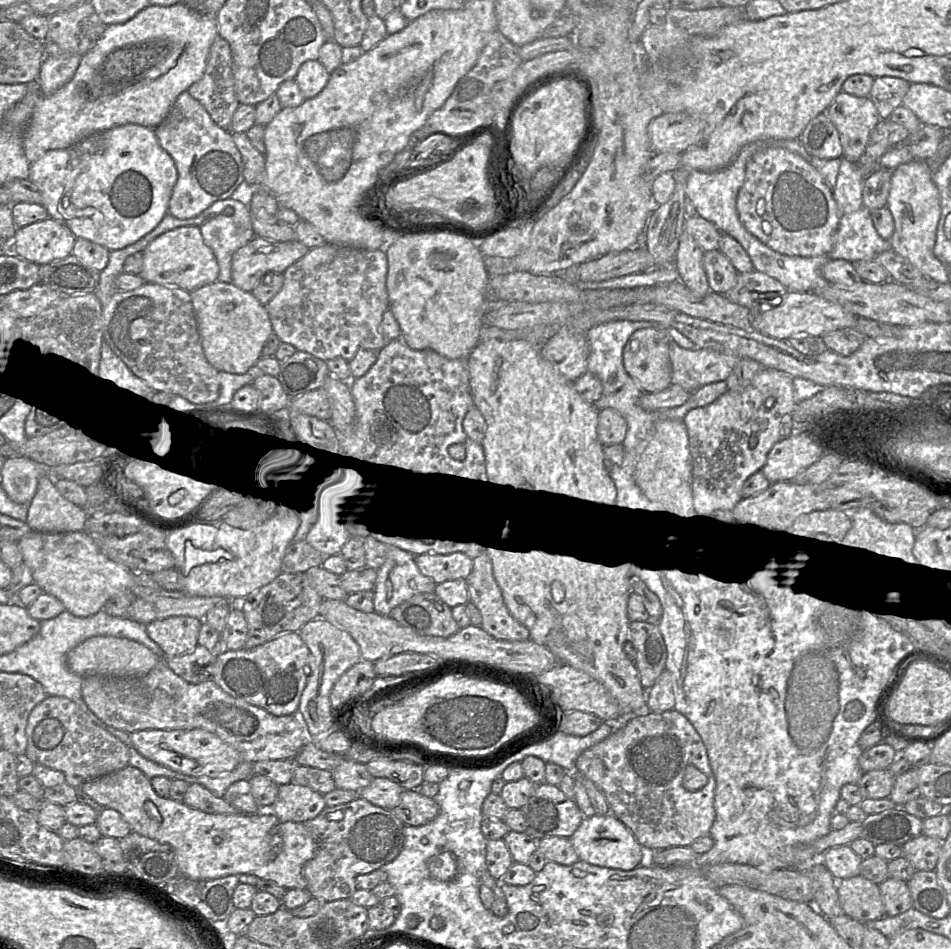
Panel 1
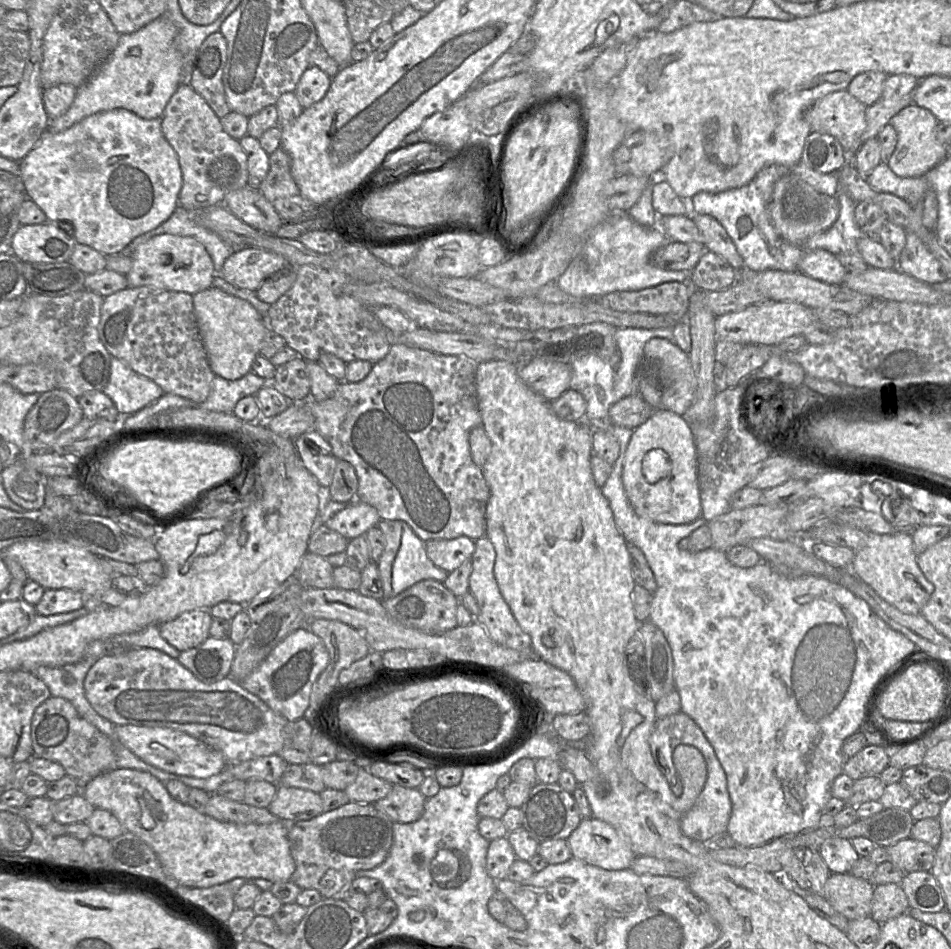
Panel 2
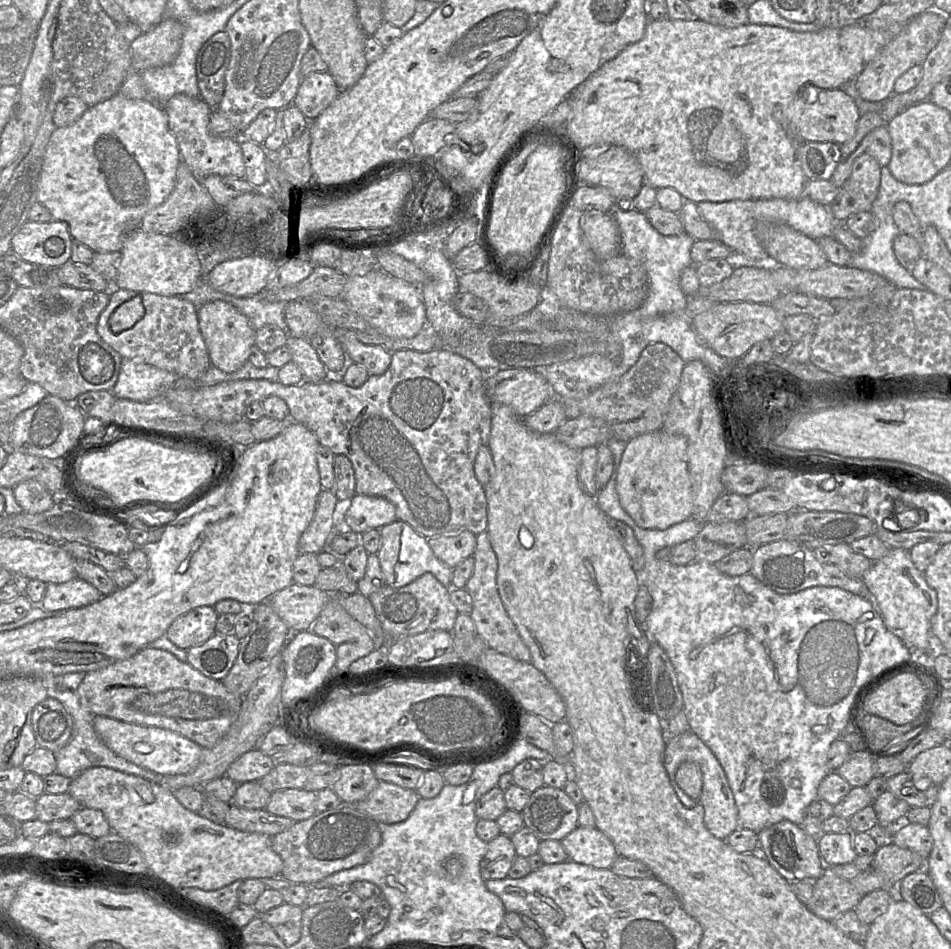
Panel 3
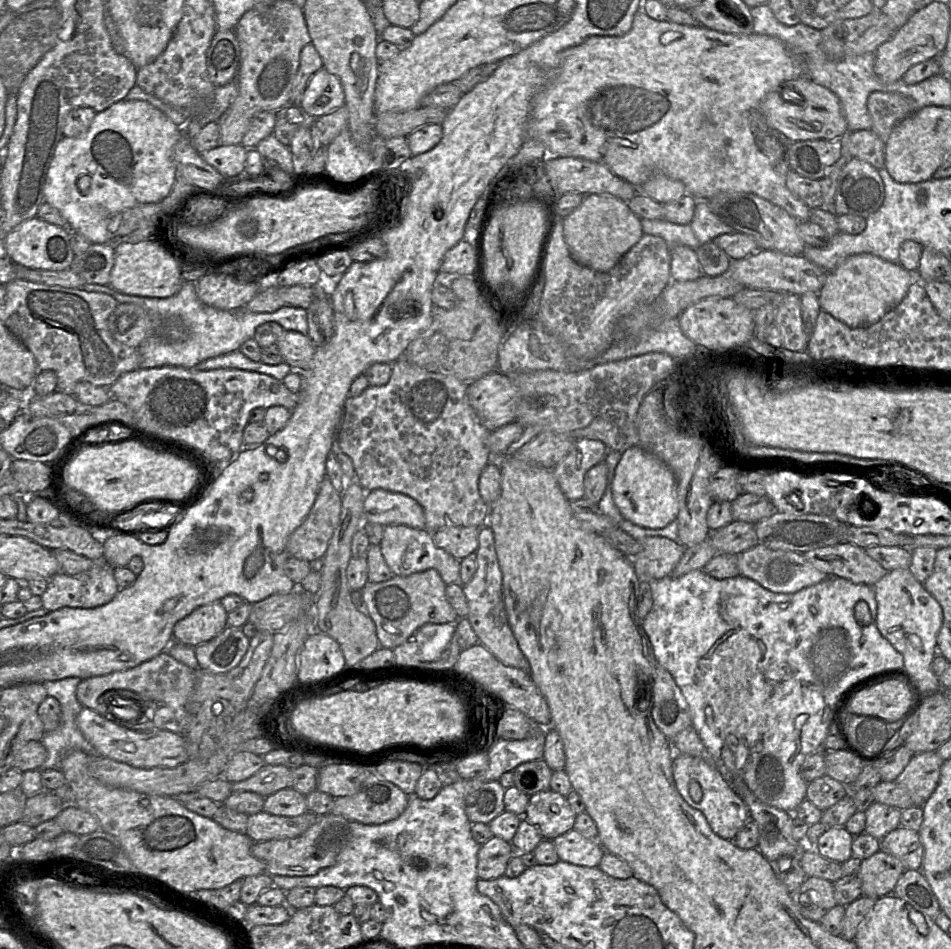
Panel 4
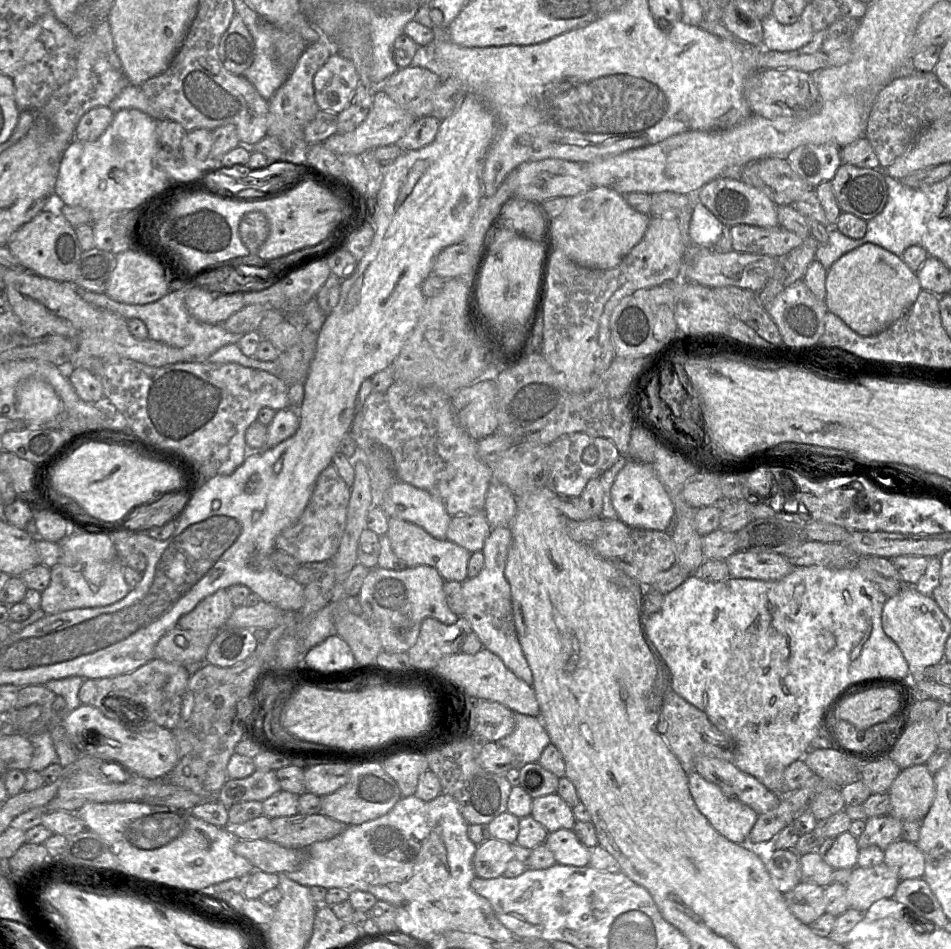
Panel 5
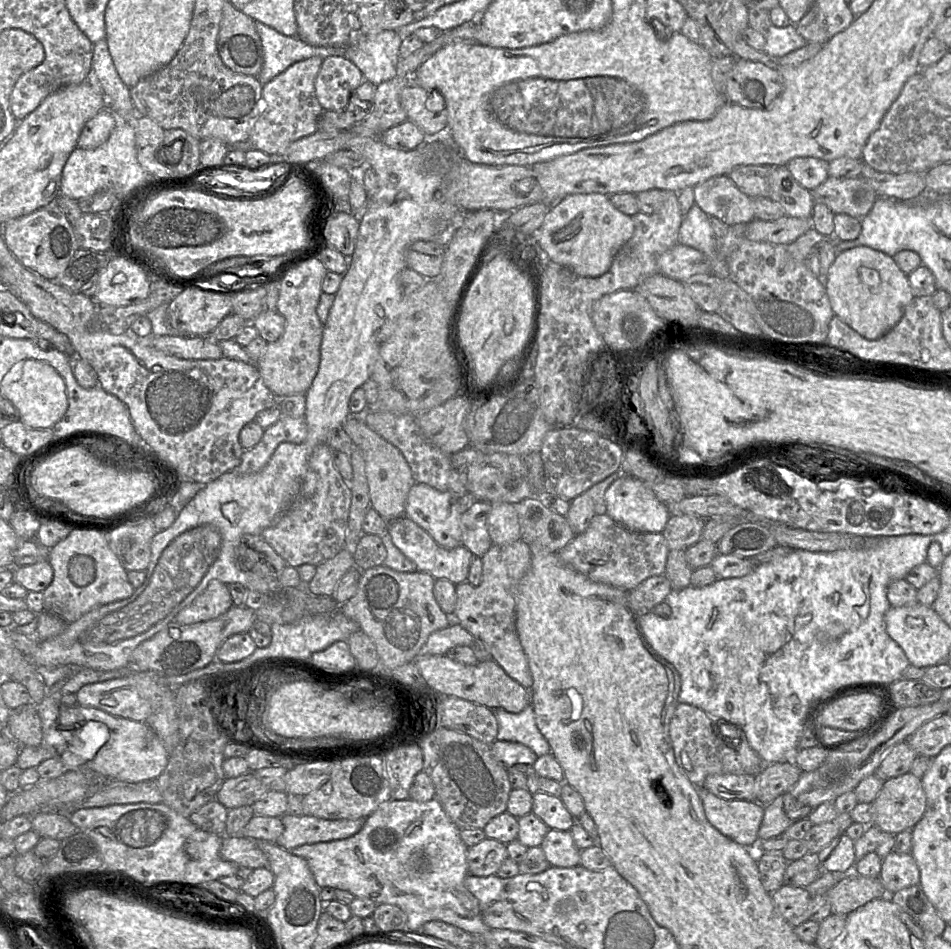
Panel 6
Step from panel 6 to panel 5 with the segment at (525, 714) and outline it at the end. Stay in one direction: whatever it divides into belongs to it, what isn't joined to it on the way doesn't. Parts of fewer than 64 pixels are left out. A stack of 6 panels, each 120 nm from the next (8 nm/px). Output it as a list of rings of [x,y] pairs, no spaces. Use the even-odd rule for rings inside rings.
[[[515,712],[514,721],[513,731],[496,743],[516,756],[518,769],[527,763],[539,763],[543,750],[551,743],[541,719]]]

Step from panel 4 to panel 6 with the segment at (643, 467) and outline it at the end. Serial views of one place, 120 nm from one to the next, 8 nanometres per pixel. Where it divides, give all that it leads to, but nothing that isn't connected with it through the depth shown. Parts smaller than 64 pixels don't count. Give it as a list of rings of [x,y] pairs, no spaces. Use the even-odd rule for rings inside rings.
[[[621,475],[606,490],[607,515],[622,526],[638,532],[661,533],[671,513],[667,504],[661,502],[652,489],[642,480],[630,475]]]

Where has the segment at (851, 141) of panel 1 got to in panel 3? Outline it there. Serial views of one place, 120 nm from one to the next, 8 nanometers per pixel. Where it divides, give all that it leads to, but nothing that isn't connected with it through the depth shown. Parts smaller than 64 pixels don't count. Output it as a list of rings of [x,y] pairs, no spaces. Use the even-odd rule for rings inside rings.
[[[803,85],[793,102],[790,128],[803,141],[834,142],[842,145],[854,136],[859,118],[857,105],[843,89],[822,89]],[[803,93],[803,99],[799,99],[798,96]]]

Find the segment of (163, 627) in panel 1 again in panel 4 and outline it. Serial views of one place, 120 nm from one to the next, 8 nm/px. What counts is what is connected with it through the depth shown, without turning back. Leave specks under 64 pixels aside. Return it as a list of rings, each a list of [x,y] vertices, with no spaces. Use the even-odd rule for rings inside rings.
[[[220,601],[200,606],[173,627],[173,639],[190,647],[206,643],[227,626],[228,612]]]

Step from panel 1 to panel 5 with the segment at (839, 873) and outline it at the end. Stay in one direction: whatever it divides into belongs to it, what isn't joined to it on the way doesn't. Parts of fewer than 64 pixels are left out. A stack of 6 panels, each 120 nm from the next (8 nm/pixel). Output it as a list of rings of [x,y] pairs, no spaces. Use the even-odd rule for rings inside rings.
[[[847,831],[823,840],[815,851],[833,869],[854,869],[859,850],[857,838]]]

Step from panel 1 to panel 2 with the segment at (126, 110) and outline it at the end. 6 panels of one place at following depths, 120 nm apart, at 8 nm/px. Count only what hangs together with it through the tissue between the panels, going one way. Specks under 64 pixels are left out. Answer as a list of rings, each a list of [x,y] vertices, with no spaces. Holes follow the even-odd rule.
[[[162,15],[133,33],[120,35],[118,45],[111,56],[83,85],[77,88],[69,109],[63,115],[50,120],[47,130],[61,132],[85,117],[114,109],[128,110],[143,119],[161,119],[170,98],[184,82],[184,63],[174,45],[176,32],[173,23]]]

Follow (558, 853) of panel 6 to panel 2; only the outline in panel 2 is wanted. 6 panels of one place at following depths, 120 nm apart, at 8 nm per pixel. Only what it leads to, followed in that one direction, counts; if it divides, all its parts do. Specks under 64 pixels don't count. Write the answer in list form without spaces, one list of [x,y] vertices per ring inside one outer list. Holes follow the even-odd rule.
[[[595,817],[583,818],[567,842],[573,858],[606,870],[628,869],[636,857],[616,828]]]

